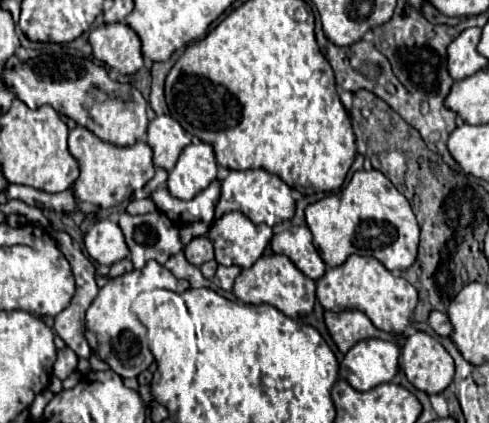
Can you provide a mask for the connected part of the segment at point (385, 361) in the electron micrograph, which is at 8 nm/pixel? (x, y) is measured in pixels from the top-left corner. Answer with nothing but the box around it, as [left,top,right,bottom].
[339,340,399,392]

